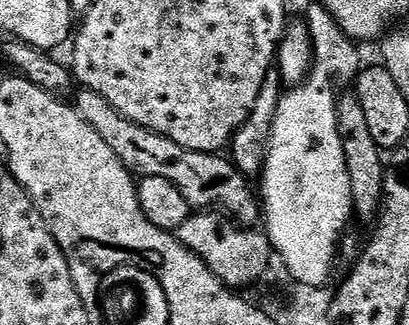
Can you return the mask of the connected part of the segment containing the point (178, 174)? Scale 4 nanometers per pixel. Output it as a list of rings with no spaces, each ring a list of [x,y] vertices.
[[[81,89],[75,97],[77,114],[103,138],[103,143],[119,155],[119,163],[127,167],[134,178],[162,177],[167,179],[183,195],[186,206],[197,211],[216,211],[221,215],[228,215],[234,222],[249,227],[253,220],[259,217],[259,197],[248,185],[246,174],[241,173],[228,156],[216,153],[200,153],[179,147],[171,139],[167,139],[158,133],[152,133],[150,129],[139,127],[131,123],[126,117],[121,117],[103,95],[99,95],[90,89]]]

